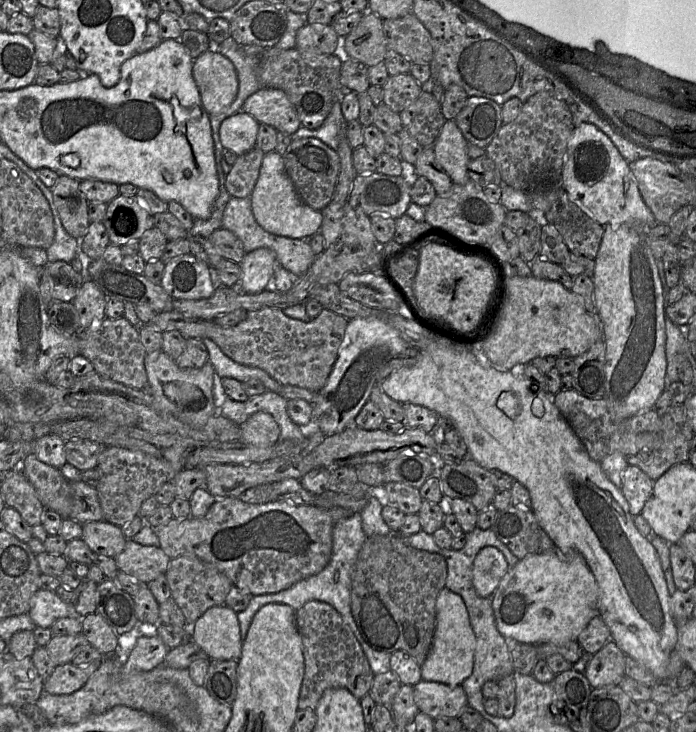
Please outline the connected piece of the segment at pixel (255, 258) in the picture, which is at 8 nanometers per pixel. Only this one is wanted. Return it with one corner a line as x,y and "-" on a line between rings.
258,248
245,254
239,265
241,274
237,287
246,294
257,294
271,285
277,258
274,251

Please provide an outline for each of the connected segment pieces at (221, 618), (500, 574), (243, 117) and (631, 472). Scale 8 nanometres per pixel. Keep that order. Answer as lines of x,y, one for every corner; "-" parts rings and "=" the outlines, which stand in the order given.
225,605
209,608
198,618
195,624
193,624
192,641
208,654
210,660
238,661
242,653
243,641
240,636
237,612
=
494,546
483,547
473,562
472,582
480,597
493,594
510,566
503,553
=
244,111
224,119
219,128
219,137
224,149
240,156
255,146
259,122
=
628,465
622,475
621,491
629,503
630,514
640,515
651,497
654,482
638,466

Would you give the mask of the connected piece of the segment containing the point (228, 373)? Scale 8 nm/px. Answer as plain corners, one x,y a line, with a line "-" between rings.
209,338
203,339
202,342
208,350
209,360
219,379
233,378
240,382
244,382
254,378
261,381
268,391
278,394
281,392
282,384
272,378
264,370
234,362

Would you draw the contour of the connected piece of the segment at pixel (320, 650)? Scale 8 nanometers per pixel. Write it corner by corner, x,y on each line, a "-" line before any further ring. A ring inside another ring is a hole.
312,600
296,611
296,627
302,640
304,676
298,709
312,709
330,688
346,688
356,698
370,693
373,673
361,645
339,612
330,604

